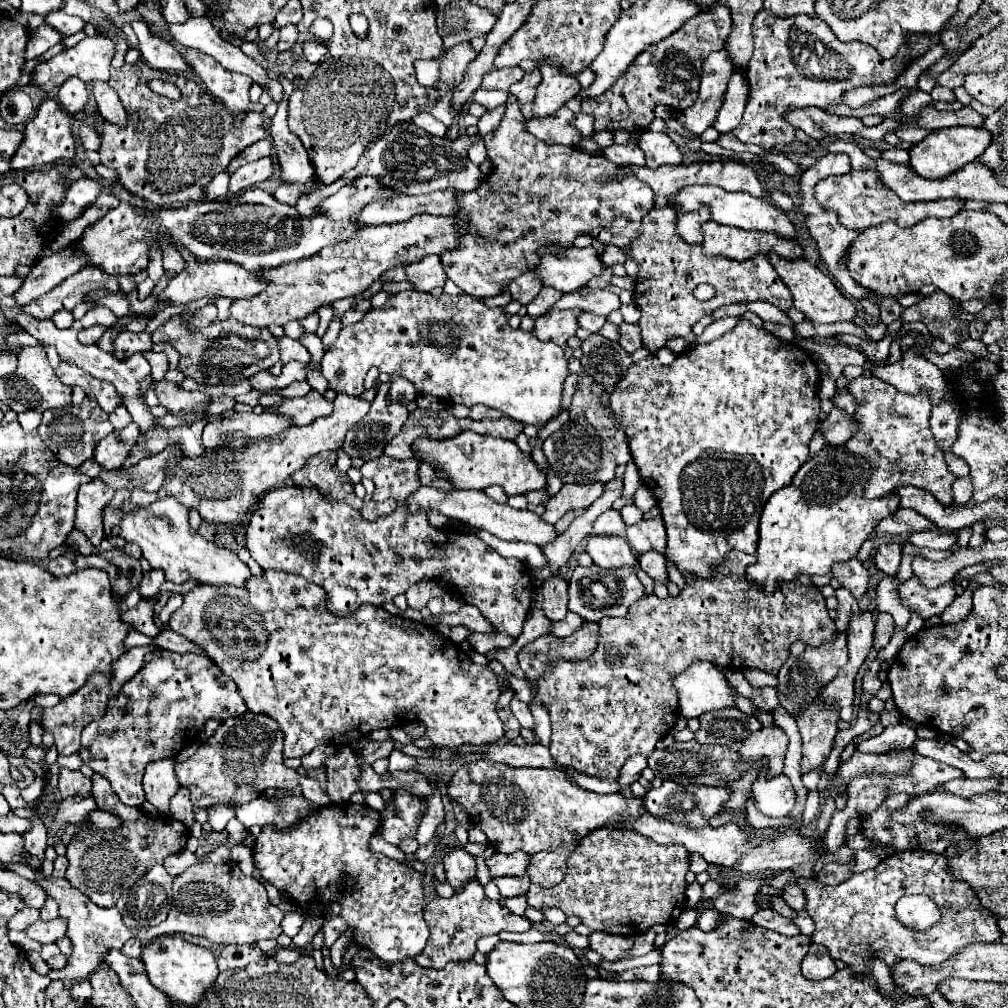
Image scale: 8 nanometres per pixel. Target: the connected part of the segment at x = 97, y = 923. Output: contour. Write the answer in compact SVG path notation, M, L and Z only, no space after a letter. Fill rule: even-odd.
M15 866L15 870L35 882L41 890L45 890L47 896L51 896L57 904L59 904L59 918L65 918L67 920L67 936L71 938L73 942L73 956L69 958L67 966L63 970L53 970L51 978L53 980L71 980L71 982L79 982L79 980L85 980L89 978L91 972L97 970L97 966L101 964L101 956L103 952L107 952L109 948L123 948L123 944L133 938L133 936L139 936L137 930L129 930L121 916L119 916L119 910L117 908L101 908L97 904L93 904L87 896L83 898L83 894L79 894L79 890L75 890L67 878L63 876L45 876L45 872L41 870L31 870L27 866Z

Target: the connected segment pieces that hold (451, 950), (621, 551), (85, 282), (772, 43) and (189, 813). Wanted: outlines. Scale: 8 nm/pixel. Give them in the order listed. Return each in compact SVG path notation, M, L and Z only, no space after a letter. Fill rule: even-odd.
M475 880L465 884L451 898L433 898L425 906L425 922L431 930L431 936L423 952L415 956L415 962L421 968L443 968L449 962L471 960L475 954L475 942L481 936L498 935L502 931L524 932L531 928L531 922L524 915L505 914L507 908L497 906L495 900L489 900L483 892L483 886Z
M589 536L585 550L593 562L605 570L631 568L637 572L639 568L639 558L621 536Z
M87 266L81 272L65 278L59 286L55 286L51 292L41 296L37 302L25 306L25 310L37 318L51 318L53 312L65 308L73 310L79 302L85 300L87 292L107 288L107 290L119 290L117 278L107 278L103 270L97 266Z
M763 8L753 18L753 40L755 50L749 60L747 74L751 96L745 106L743 122L739 128L731 130L731 134L739 142L757 144L765 150L787 146L797 140L797 128L793 128L785 118L789 110L807 106L827 110L829 106L843 104L845 92L853 88L895 84L899 74L903 74L909 66L905 48L895 58L879 58L877 50L869 44L839 42L831 28L817 16L779 18Z
M179 788L177 794L171 798L171 810L169 812L171 812L171 818L179 820L187 828L195 822L195 818L193 818L193 804L191 804L189 792L185 788Z

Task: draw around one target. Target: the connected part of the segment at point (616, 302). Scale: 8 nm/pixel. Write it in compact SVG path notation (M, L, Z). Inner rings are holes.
M581 288L577 292L565 294L548 311L556 308L573 308L573 306L579 306L579 308L589 310L589 312L599 314L599 316L607 316L607 314L621 308L621 300L611 290L593 290L589 294L589 292L585 292L585 288Z

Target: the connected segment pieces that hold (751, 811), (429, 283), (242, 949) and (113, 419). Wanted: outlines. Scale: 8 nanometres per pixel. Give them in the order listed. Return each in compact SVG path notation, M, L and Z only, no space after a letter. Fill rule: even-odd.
M751 793L746 800L746 806L747 819L752 826L755 826L755 828L778 828L779 826L788 826L791 823L791 818L789 817L769 818L768 816L764 816L759 810L755 808L753 796Z
M431 256L431 258L423 258L423 262L415 262L407 266L407 280L413 282L415 290L429 292L437 286L443 288L447 274L441 268L439 256Z
M247 944L247 946L223 946L217 962L219 962L219 970L227 970L227 968L245 968L251 962L265 962L267 958L271 958L269 954L265 954L257 944Z
M119 406L117 410L113 410L113 412L109 414L109 422L111 422L115 428L123 428L123 426L127 426L127 424L131 422L131 416L127 414L127 408L125 408L125 406Z

